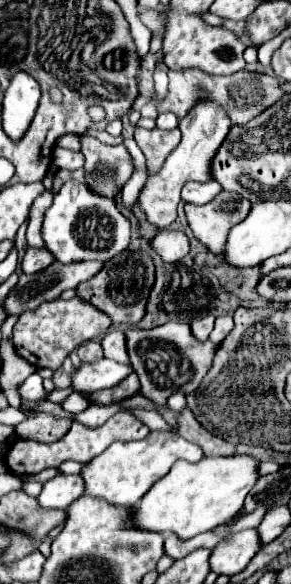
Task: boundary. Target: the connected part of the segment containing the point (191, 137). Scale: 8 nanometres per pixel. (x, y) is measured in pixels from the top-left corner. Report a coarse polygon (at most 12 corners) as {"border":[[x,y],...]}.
{"border":[[200,101],[178,125],[180,145],[140,193],[166,229],[186,181],[210,181],[230,131],[220,105]]}

